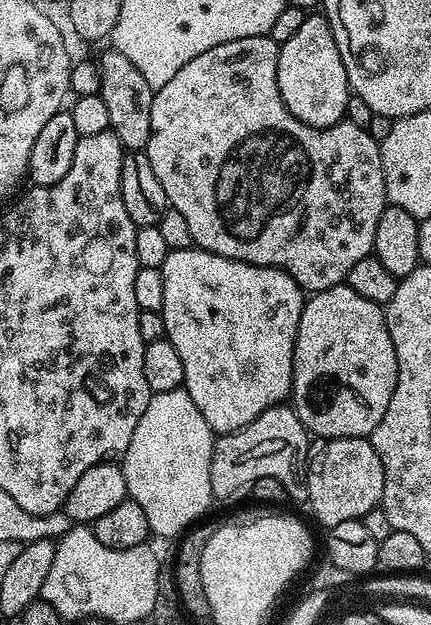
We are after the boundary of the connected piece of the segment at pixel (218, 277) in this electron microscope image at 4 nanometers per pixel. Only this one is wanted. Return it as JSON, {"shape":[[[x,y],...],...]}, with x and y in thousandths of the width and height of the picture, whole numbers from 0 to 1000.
{"shape":[[[404,398],[387,414],[374,422],[378,440],[378,491],[371,502],[383,510],[383,538],[415,562],[415,574],[425,574],[425,600],[429,614],[425,621],[439,627],[452,651],[462,651],[462,664],[480,670],[497,694],[520,696],[545,693],[552,686],[573,683],[601,664],[610,664],[622,654],[654,646],[680,627],[680,563],[684,562],[684,536],[694,530],[694,504],[703,498],[712,475],[696,456],[675,446],[652,430],[633,430],[626,424],[575,424],[571,418],[548,418],[517,408],[483,405],[478,398]]]}

